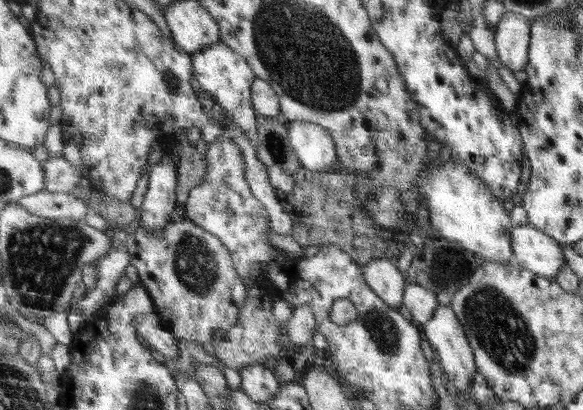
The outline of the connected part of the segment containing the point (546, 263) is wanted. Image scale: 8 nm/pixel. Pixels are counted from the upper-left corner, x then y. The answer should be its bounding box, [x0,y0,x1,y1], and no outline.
[513,224,566,279]

